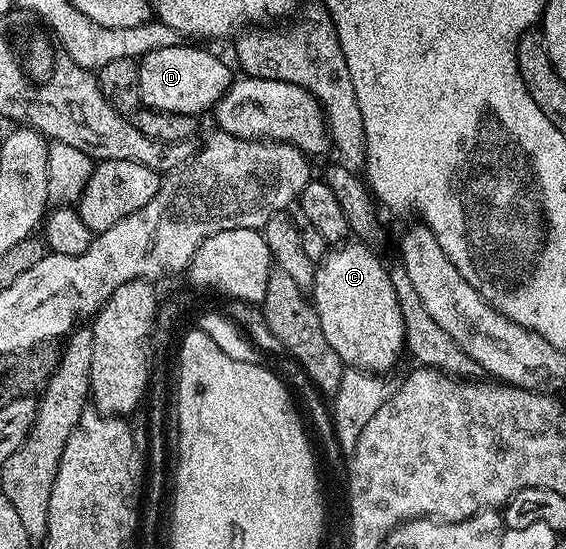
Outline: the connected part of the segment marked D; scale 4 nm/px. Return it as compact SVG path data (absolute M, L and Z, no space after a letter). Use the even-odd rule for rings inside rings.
M195 43L161 47L157 51L149 51L139 61L139 100L146 108L161 113L203 115L206 109L208 112L227 94L233 80L230 67L217 54L191 44Z

